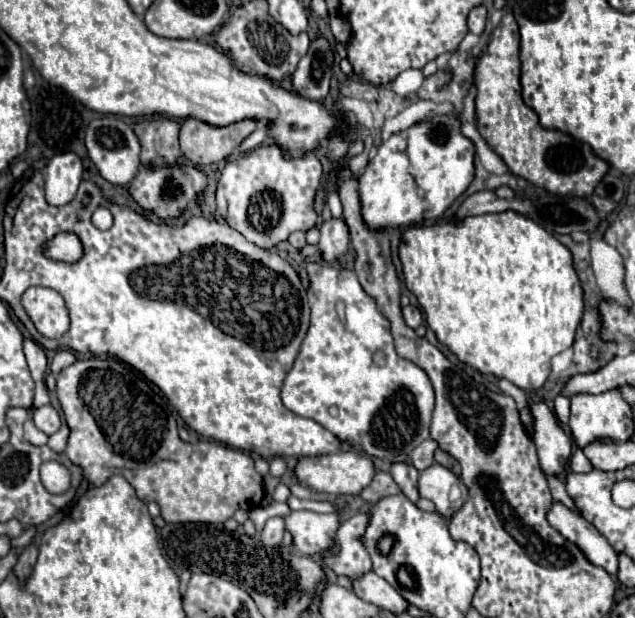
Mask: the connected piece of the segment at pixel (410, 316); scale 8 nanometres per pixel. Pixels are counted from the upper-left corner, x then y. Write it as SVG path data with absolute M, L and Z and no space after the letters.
M406 306L406 308L402 308L402 314L404 314L404 320L406 320L406 324L410 328L418 328L422 324L422 312L420 312L420 308Z

